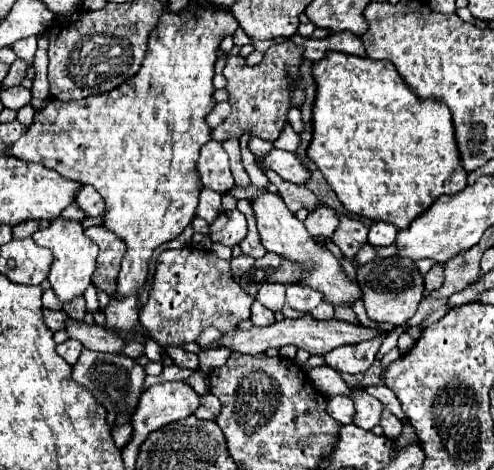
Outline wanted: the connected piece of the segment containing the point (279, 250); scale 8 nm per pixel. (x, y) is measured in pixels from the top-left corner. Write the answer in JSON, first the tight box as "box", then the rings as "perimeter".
{"box":[252,192,362,306],"perimeter":[[[270,192],[264,196],[258,196],[252,200],[252,210],[258,220],[258,232],[264,248],[304,268],[304,276],[298,280],[300,284],[312,286],[312,290],[320,290],[320,294],[324,296],[324,302],[330,302],[332,306],[352,306],[356,300],[362,298],[360,286],[346,276],[336,256],[330,250],[316,244],[316,240],[308,234],[304,224],[286,208],[280,196]]]}

